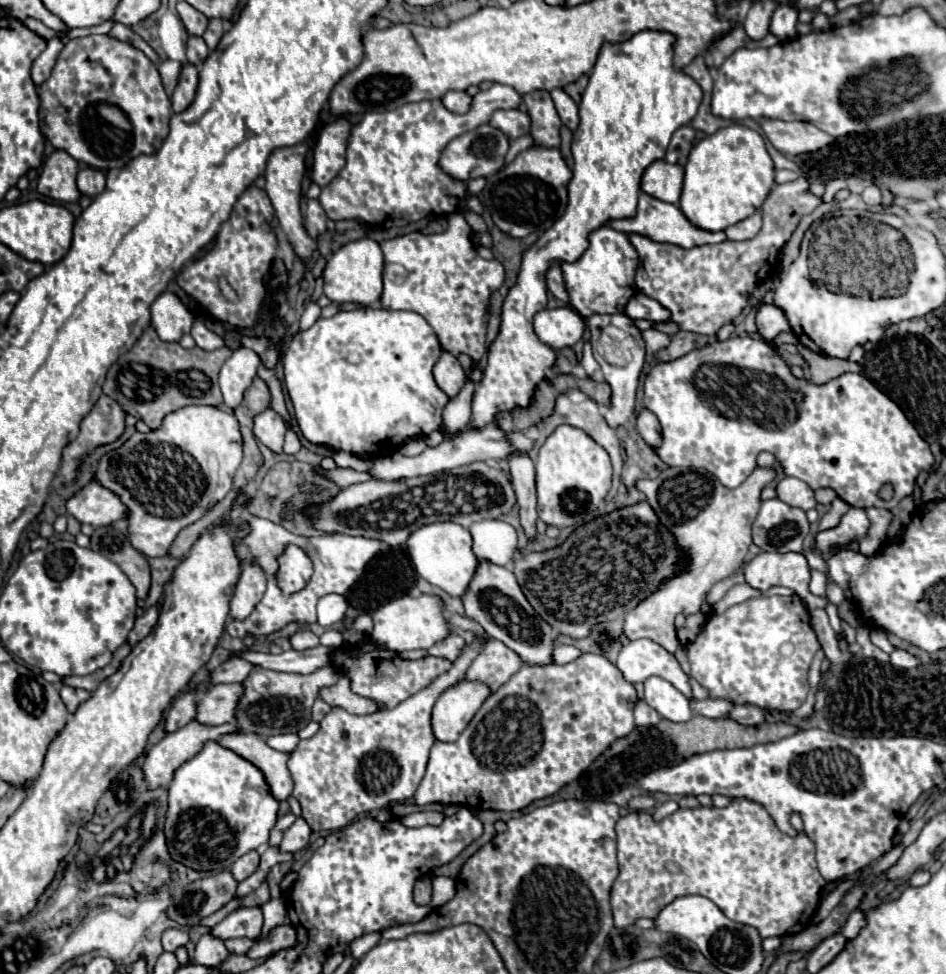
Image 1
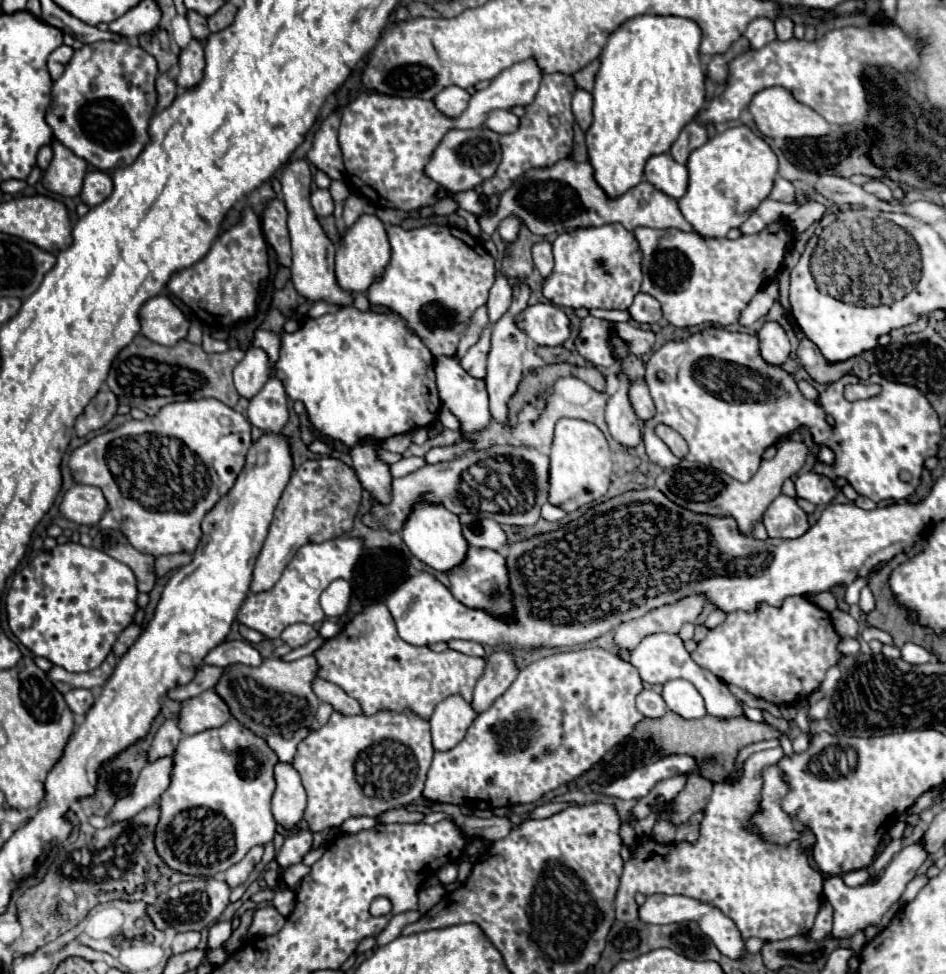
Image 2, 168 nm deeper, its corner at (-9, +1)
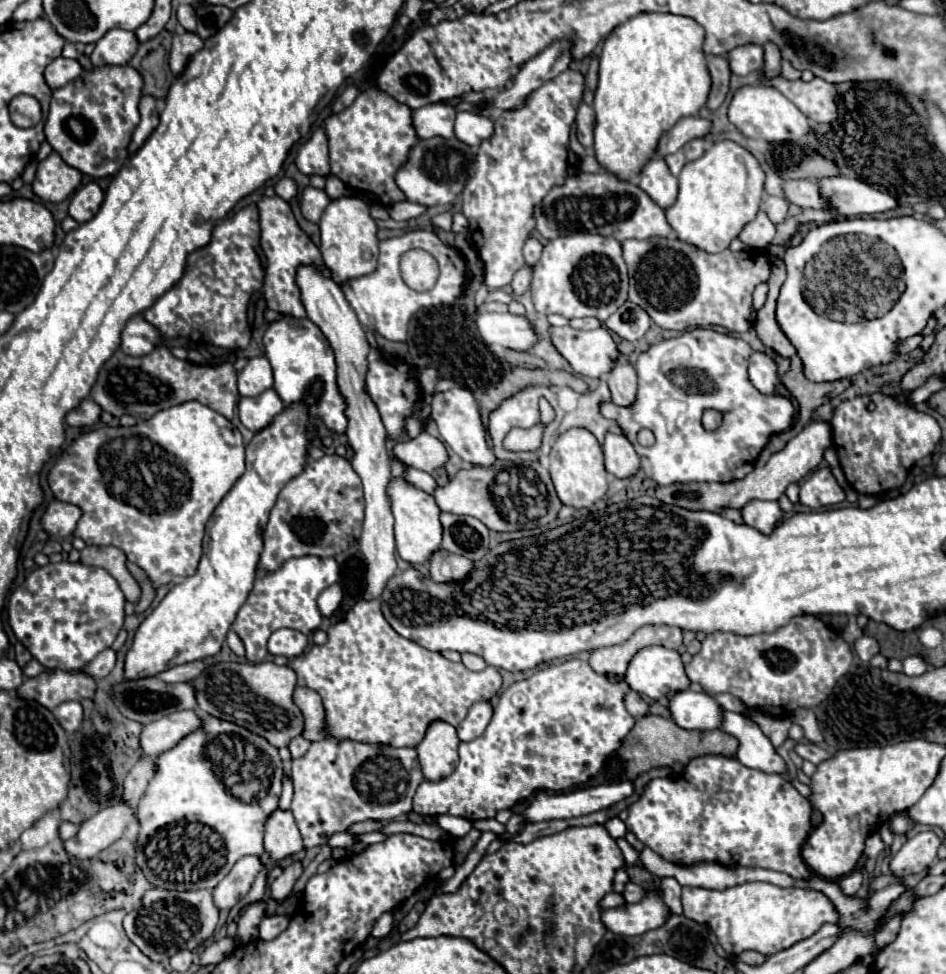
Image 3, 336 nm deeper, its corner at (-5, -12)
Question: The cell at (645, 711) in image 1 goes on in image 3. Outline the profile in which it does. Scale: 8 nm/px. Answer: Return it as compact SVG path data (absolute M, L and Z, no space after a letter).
M631 691L625 699L625 705L627 705L627 711L635 717L635 719L641 719L645 715L649 715L649 703L635 691Z

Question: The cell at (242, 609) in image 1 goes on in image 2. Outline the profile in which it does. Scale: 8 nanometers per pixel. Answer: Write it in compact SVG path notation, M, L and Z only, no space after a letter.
M319 458L303 462L285 486L275 508L267 540L257 556L251 592L265 592L281 578L285 564L305 544L319 544L337 538L353 528L353 520L361 506L361 482L351 466L337 458Z

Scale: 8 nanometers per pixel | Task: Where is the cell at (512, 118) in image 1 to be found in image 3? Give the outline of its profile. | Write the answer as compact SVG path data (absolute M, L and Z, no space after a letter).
M461 111L457 115L455 137L459 141L465 141L471 147L479 147L481 141L485 141L485 139L489 139L493 135L493 129L495 129L495 125L493 125L493 121L489 117Z

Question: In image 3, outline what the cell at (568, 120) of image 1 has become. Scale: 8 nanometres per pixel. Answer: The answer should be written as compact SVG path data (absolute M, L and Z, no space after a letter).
M581 103L577 109L577 117L575 117L575 125L577 125L577 139L579 143L591 151L593 149L593 109L587 103Z

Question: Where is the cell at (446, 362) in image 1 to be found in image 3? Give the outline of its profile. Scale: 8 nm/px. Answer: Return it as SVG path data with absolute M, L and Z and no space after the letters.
M457 385L453 389L435 393L433 395L431 417L435 419L435 423L439 427L439 433L445 439L447 447L451 447L461 459L465 459L469 463L475 463L475 465L493 465L495 455L487 445L487 431L485 431L483 421L481 421L479 401L475 399L475 395L469 389Z

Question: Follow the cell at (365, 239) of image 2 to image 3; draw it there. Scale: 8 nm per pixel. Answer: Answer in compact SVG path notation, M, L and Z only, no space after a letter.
M341 197L331 201L325 209L321 221L321 255L325 267L331 271L331 279L339 285L353 281L357 277L369 275L377 269L379 257L379 239L377 225L369 215L369 203L361 197Z

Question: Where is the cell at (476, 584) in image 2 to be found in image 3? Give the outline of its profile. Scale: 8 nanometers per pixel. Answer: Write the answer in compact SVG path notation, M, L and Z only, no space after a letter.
M439 549L433 553L433 561L429 563L431 579L439 583L457 581L463 583L473 573L473 563L467 557L457 557L453 553L445 553L445 549Z

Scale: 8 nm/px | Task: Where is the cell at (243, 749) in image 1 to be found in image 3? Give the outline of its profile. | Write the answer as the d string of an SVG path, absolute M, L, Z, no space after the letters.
M275 809L265 823L265 851L273 861L287 859L303 849L303 839L291 811Z

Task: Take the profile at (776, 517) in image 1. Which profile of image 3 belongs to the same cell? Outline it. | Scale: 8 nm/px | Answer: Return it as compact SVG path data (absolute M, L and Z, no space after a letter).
M751 501L745 509L741 509L741 515L749 527L761 531L763 535L771 535L783 519L783 511L777 501Z

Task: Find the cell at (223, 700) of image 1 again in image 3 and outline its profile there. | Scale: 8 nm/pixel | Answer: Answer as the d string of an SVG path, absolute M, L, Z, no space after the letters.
M195 711L171 713L169 717L151 721L141 731L141 751L149 755L161 755L173 749L183 737L191 735L201 725L203 719Z

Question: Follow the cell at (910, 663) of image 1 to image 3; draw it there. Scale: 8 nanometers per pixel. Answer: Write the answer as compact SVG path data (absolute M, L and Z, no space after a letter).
M907 657L903 661L903 673L905 675L921 675L927 671L927 665L921 657Z

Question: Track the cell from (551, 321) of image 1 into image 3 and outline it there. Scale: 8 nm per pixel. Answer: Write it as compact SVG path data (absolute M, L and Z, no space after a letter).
M479 313L479 335L489 345L501 345L513 351L533 351L539 343L539 333L523 315L511 313Z

